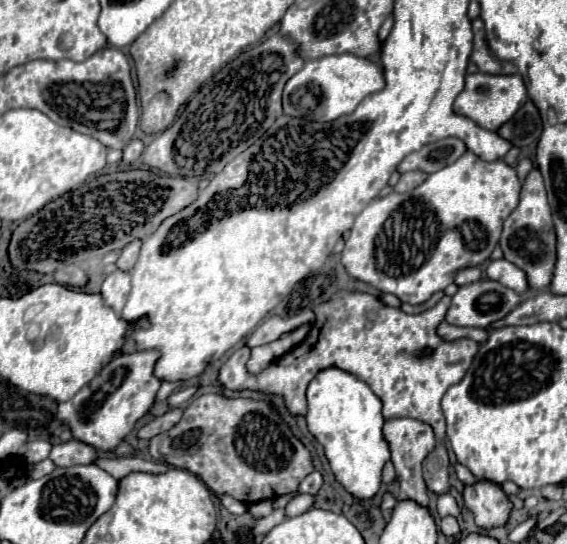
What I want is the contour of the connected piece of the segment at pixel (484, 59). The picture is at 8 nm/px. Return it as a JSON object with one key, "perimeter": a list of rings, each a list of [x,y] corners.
{"perimeter":[[[477,18],[477,20],[471,22],[471,26],[473,26],[473,34],[475,34],[471,60],[477,64],[479,72],[487,72],[487,74],[517,74],[515,64],[511,64],[511,62],[499,62],[489,52],[487,44],[485,44],[485,36],[483,36],[483,22]]]}

